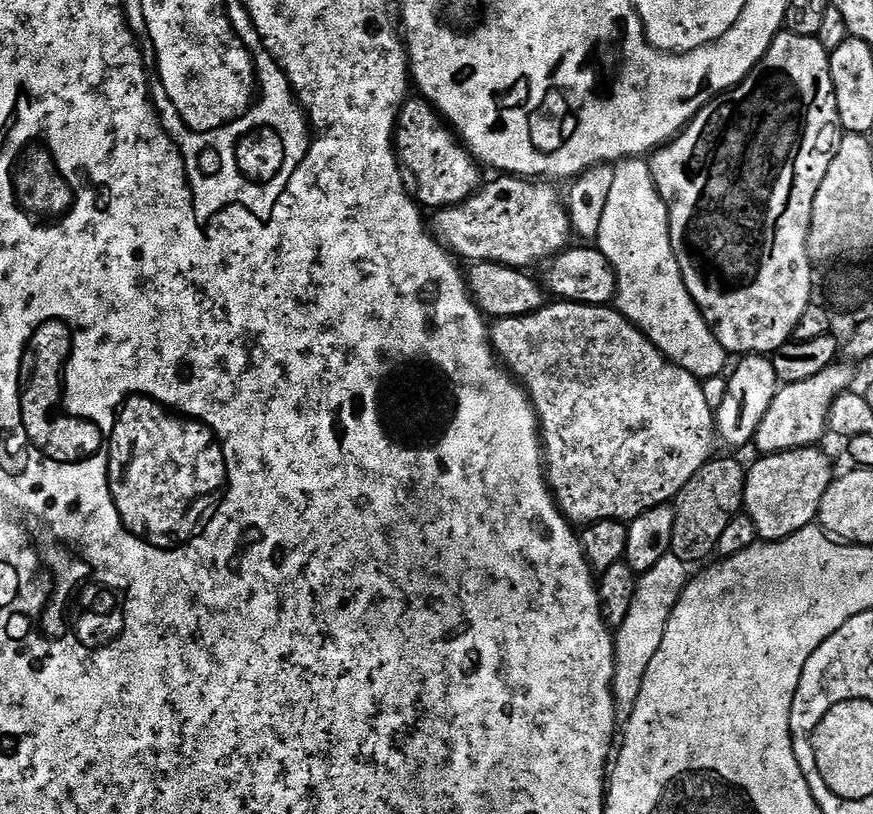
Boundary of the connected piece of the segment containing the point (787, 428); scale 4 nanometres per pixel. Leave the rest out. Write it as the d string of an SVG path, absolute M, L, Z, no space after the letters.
M817 373L803 381L792 381L783 385L780 392L780 408L776 414L778 420L763 419L756 434L761 440L760 451L763 455L785 452L788 449L811 447L827 433L830 410L834 402L845 392L838 390L838 384L822 384L822 375Z

